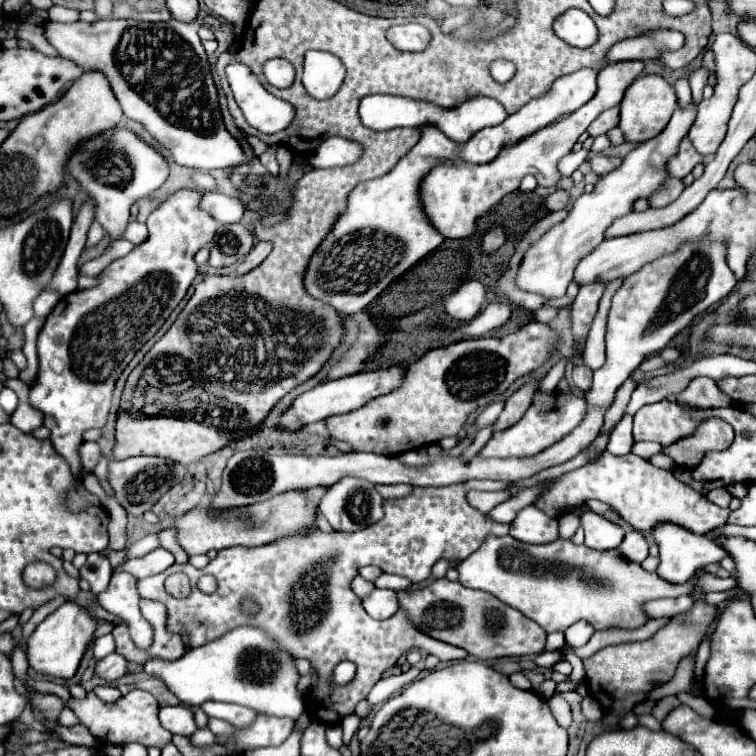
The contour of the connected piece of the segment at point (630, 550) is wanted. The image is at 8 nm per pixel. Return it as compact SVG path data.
M628 530L624 536L624 542L618 548L622 556L632 562L642 562L648 556L648 540L644 532L638 532L638 530Z

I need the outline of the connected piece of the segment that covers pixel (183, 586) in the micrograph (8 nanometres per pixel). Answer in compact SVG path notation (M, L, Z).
M172 574L168 576L166 580L166 590L176 596L176 598L184 598L190 594L190 584L188 584L188 578L184 574Z

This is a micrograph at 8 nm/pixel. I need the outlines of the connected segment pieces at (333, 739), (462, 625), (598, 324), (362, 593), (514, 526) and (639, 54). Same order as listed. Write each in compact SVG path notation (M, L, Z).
M340 724L326 728L326 740L328 740L328 744L330 744L332 748L340 748L340 746L344 744L344 742L342 742L342 728L340 728Z
M440 578L420 590L398 590L396 596L398 596L400 608L408 614L408 618L420 632L434 636L436 640L448 642L452 646L464 648L468 654L472 654L478 660L492 660L492 658L504 658L504 656L528 656L528 654L544 652L546 632L534 620L530 620L516 608L500 602L496 596L488 592L470 590L470 588L464 588L460 582L450 582L448 578Z
M622 278L618 280L612 280L606 290L604 290L604 296L600 300L600 306L598 306L598 312L596 312L596 318L592 322L592 328L588 332L588 340L586 340L586 352L584 352L584 358L586 358L586 364L596 370L604 364L606 360L606 352L604 352L604 332L606 332L606 314L608 314L608 308L610 308L610 300L616 292L616 288L622 284Z
M356 576L354 582L352 582L352 590L354 590L354 594L356 594L360 600L364 600L364 598L374 590L374 584L372 584L372 582L366 582L362 576Z
M526 506L518 512L516 520L510 524L510 536L514 536L520 542L526 542L526 544L548 544L558 538L558 520L546 516L536 506Z
M656 28L644 36L632 36L616 42L608 52L608 62L620 60L658 60L660 52L674 52L684 46L684 36L678 30Z

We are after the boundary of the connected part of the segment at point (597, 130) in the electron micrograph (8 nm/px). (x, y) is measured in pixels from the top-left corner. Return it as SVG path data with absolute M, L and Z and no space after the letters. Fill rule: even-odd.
M618 106L604 110L590 126L588 126L588 136L596 138L600 134L606 134L610 128L614 128L618 124Z

